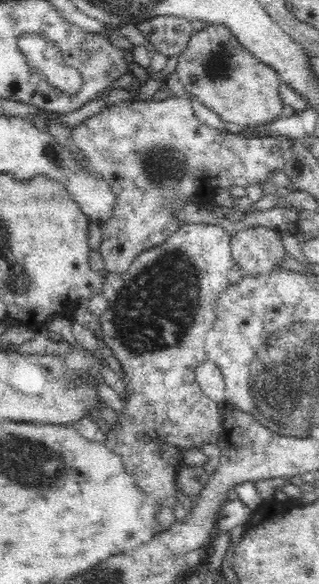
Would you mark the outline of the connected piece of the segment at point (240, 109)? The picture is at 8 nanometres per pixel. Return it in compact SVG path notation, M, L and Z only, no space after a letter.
M222 24L208 25L191 35L190 42L179 54L175 72L187 92L223 122L242 127L264 124L274 121L284 106L278 97L278 85L281 83L278 72L242 47L230 28Z

